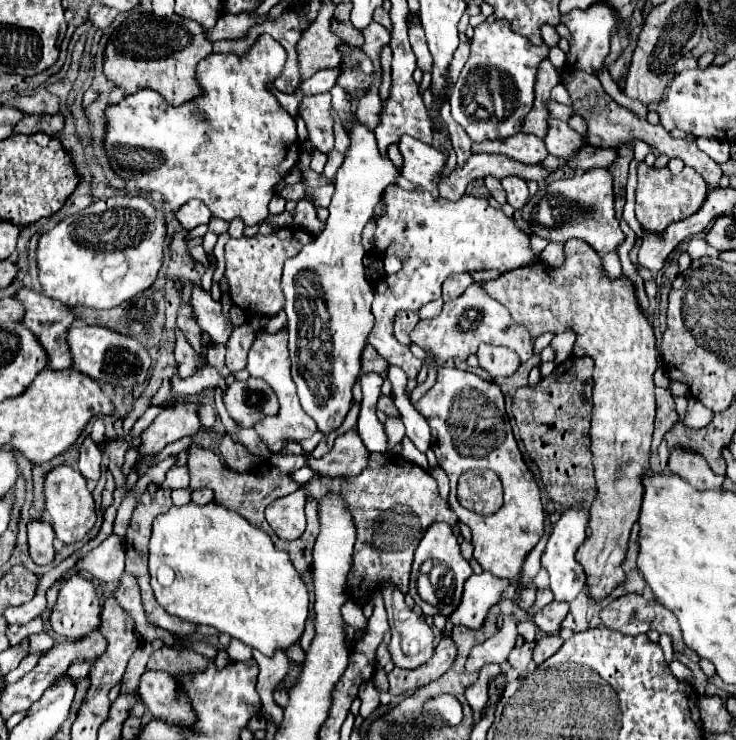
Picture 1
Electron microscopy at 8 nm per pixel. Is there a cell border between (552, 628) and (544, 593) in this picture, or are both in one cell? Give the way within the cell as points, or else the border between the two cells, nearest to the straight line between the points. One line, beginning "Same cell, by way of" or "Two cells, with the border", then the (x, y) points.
Two cells, with the border (530, 620), (539, 610), (541, 610), (541, 608), (544, 608), (545, 606), (547, 606), (547, 604), (550, 604), (554, 599)

